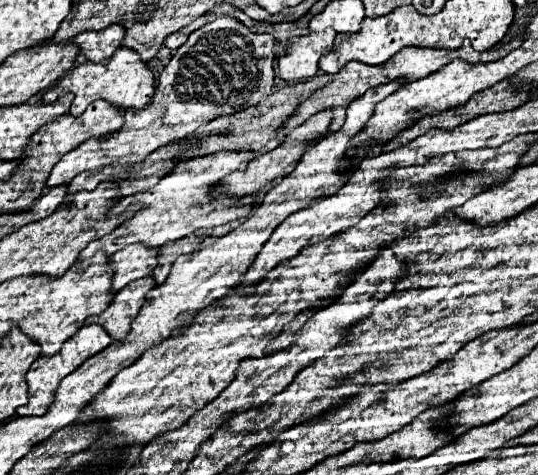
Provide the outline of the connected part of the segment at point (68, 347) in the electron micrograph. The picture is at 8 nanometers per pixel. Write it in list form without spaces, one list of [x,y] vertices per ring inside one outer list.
[[[86,324],[86,326],[82,326],[82,328],[60,348],[58,354],[36,358],[34,364],[30,366],[28,374],[26,374],[28,398],[30,398],[30,400],[28,400],[26,406],[20,406],[20,408],[16,410],[16,414],[18,414],[18,416],[42,416],[42,414],[46,414],[48,406],[50,406],[52,400],[54,400],[54,392],[56,392],[60,380],[62,380],[64,376],[68,376],[74,368],[78,368],[86,358],[98,354],[100,350],[104,350],[104,348],[110,346],[110,344],[112,344],[112,338],[110,338],[110,334],[106,334],[106,330],[104,330],[102,326],[98,326],[98,324]]]

